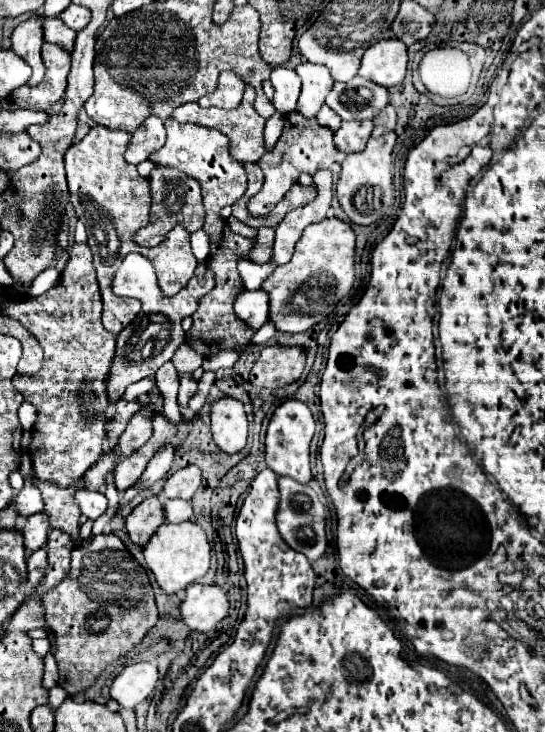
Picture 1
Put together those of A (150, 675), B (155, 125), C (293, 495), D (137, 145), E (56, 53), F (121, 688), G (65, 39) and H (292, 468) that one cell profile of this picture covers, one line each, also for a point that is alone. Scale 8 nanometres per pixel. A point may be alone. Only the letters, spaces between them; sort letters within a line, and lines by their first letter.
A F
B D
C
E
G
H

